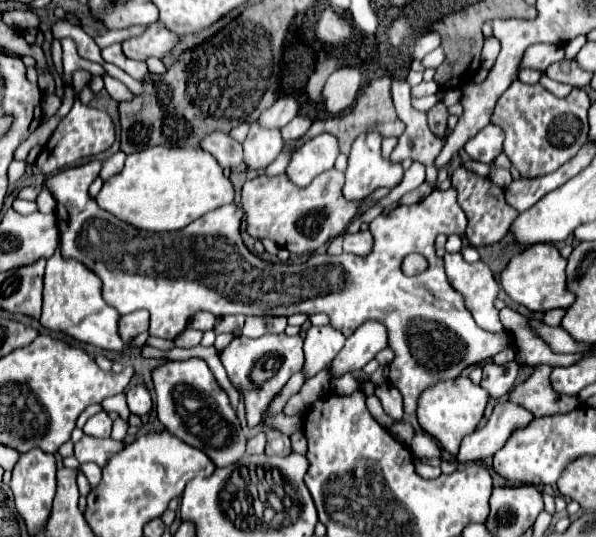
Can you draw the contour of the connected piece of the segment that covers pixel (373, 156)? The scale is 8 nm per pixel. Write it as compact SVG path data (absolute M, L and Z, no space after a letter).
M377 132L361 134L353 142L343 186L347 200L363 200L377 188L393 188L403 180L401 164L391 164L383 158L381 142L383 136Z

